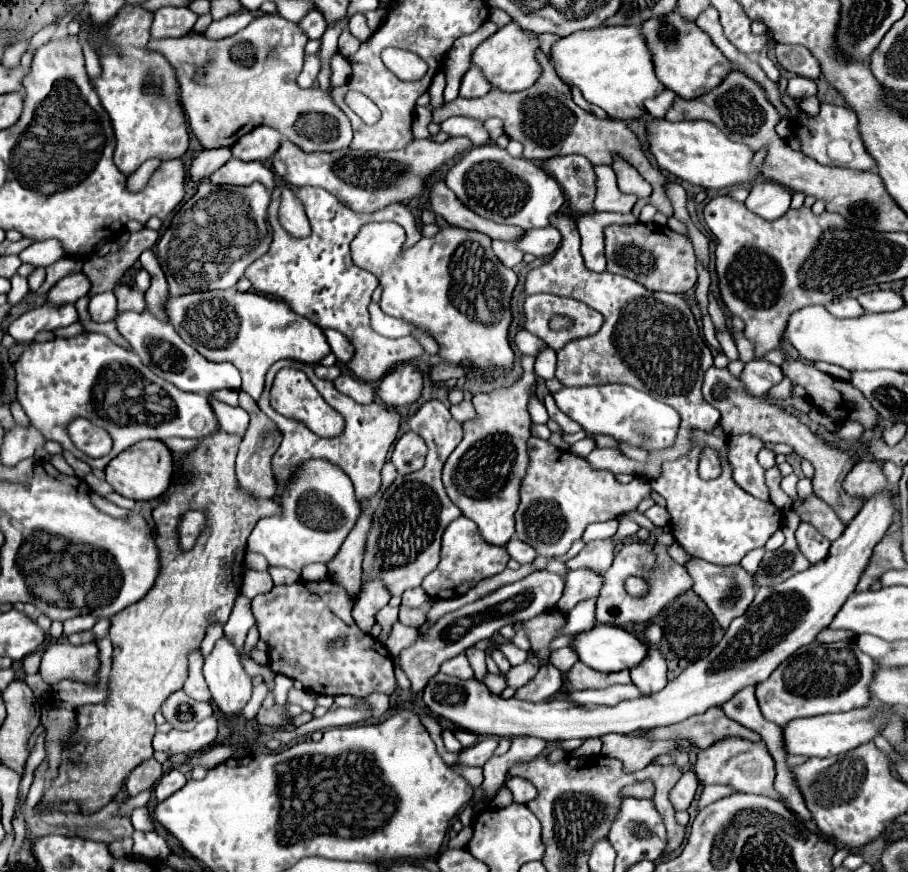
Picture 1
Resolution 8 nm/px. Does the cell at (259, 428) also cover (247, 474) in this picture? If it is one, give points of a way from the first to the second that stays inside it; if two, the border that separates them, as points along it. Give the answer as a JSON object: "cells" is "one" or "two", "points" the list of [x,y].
{"cells":"one","points":[[241,467]]}

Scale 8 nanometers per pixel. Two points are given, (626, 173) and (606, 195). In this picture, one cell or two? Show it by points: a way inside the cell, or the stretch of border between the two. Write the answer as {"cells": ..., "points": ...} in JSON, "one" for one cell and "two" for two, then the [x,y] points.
{"cells":"two","points":[[611,165],[612,170],[616,172],[618,188],[626,194],[637,196],[639,199]]}

